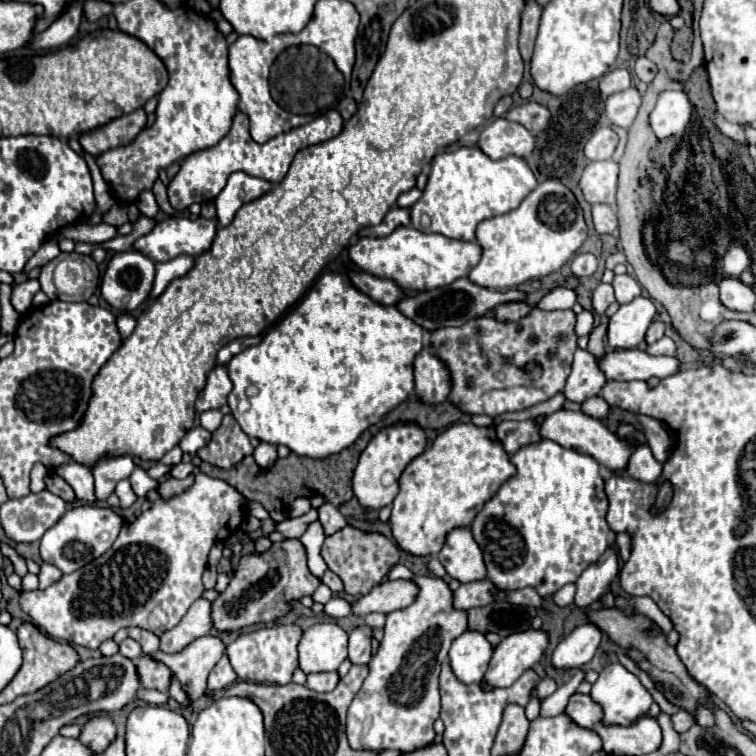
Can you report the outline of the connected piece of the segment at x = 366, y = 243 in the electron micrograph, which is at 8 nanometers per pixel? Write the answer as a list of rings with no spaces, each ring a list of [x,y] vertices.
[[[397,227],[387,237],[359,239],[359,243],[349,247],[349,257],[359,269],[375,277],[391,279],[405,291],[429,291],[467,277],[473,267],[473,261],[475,265],[479,263],[481,251],[483,249],[477,243],[449,239],[441,233],[423,233],[415,227]]]

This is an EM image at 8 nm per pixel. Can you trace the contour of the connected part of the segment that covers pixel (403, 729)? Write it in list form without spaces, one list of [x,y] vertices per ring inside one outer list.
[[[395,565],[389,577],[399,577],[415,583],[419,587],[415,601],[405,607],[389,613],[386,616],[383,639],[377,647],[377,653],[371,655],[367,667],[369,675],[363,681],[359,693],[347,711],[347,737],[349,747],[355,751],[385,751],[397,749],[401,753],[409,753],[421,747],[427,747],[435,739],[433,723],[439,717],[441,701],[439,701],[439,671],[441,663],[447,659],[447,651],[461,633],[467,631],[467,613],[451,611],[451,589],[439,577],[417,577],[407,567]]]

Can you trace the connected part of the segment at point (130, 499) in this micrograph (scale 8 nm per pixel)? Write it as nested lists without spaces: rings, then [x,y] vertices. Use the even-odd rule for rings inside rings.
[[[129,479],[119,481],[114,492],[118,496],[122,508],[130,507],[138,498],[132,490]]]

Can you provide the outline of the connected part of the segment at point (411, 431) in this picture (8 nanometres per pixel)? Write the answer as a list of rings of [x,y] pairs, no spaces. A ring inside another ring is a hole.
[[[399,423],[395,427],[381,429],[367,445],[367,449],[361,453],[359,463],[353,473],[353,493],[359,501],[359,505],[365,511],[377,511],[393,503],[397,491],[399,491],[399,477],[403,469],[423,453],[427,445],[425,431],[417,427],[415,423]]]

